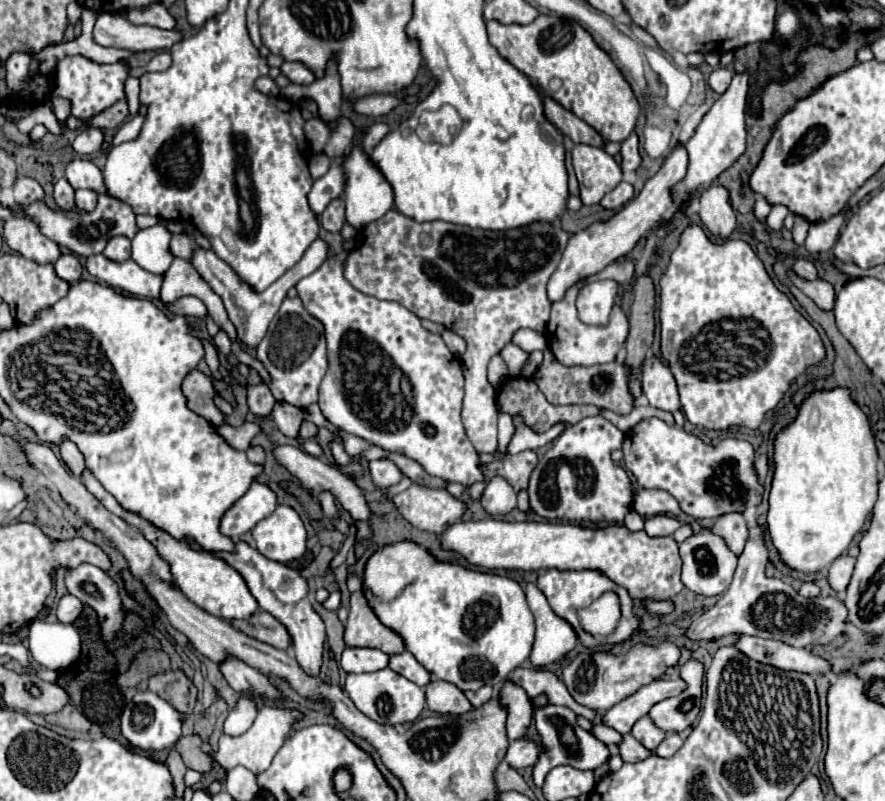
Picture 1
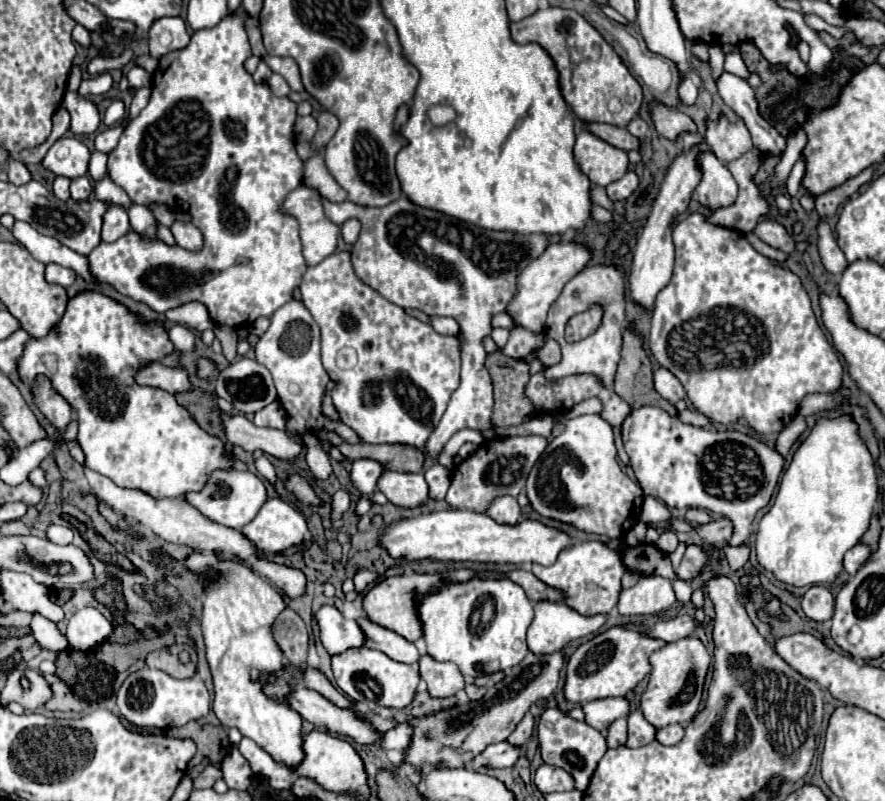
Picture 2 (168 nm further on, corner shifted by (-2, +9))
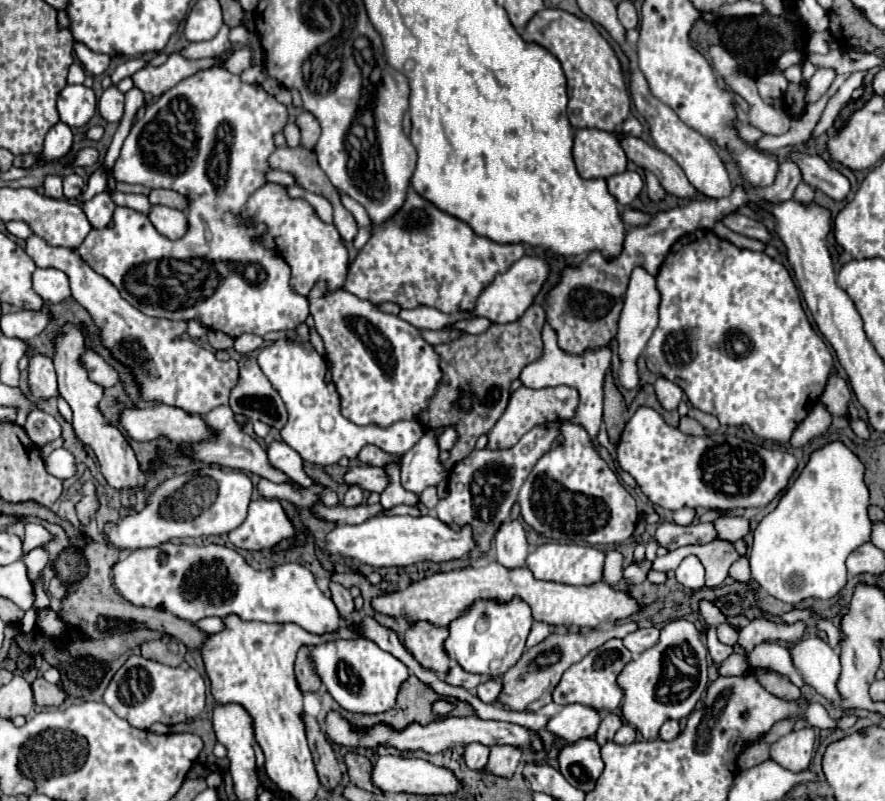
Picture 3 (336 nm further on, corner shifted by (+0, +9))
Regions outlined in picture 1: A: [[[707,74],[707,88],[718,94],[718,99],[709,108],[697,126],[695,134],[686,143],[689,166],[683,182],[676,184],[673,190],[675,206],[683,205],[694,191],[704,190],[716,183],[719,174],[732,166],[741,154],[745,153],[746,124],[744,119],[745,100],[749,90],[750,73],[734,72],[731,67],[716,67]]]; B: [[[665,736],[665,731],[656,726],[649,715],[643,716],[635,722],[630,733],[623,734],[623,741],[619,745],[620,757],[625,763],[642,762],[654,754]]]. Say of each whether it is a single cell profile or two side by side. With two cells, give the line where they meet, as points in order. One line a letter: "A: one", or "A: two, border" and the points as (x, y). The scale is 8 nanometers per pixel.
A: two, border (734, 72), (726, 88), (718, 95)
B: two, border (629, 733), (641, 742), (653, 751)

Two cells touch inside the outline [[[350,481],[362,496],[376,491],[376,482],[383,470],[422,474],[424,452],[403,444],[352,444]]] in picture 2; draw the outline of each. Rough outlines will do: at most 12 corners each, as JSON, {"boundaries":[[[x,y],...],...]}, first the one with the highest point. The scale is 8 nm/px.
{"boundaries":[[[352,444],[349,459],[422,474],[424,452],[403,444]],[[372,459],[352,460],[350,481],[362,496],[376,491],[384,467]]]}

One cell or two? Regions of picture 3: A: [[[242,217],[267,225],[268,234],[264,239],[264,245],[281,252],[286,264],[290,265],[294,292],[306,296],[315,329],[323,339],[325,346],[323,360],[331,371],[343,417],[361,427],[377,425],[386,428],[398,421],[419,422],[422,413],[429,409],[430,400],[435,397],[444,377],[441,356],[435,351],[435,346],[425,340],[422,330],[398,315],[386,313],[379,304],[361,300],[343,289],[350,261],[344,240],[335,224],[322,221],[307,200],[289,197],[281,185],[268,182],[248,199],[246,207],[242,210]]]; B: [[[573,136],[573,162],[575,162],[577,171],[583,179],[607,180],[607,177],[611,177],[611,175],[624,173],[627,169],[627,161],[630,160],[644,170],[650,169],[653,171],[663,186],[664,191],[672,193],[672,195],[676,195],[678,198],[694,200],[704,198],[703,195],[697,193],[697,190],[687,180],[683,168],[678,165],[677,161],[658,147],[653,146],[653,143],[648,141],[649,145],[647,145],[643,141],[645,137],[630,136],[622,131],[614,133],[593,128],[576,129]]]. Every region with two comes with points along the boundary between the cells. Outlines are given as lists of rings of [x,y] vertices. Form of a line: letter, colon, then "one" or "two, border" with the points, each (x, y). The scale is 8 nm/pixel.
A: two, border (342, 286), (330, 291), (323, 282), (316, 282), (308, 290), (307, 296)
B: two, border (615, 133), (620, 147), (628, 159)

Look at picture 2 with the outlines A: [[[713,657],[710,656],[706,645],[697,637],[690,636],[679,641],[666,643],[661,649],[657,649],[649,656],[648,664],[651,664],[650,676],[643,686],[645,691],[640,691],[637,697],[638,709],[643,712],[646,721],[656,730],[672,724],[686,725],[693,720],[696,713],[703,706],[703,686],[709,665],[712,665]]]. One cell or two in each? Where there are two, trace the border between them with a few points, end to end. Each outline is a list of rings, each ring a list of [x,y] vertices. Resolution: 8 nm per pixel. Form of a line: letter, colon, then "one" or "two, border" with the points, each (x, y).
A: one

